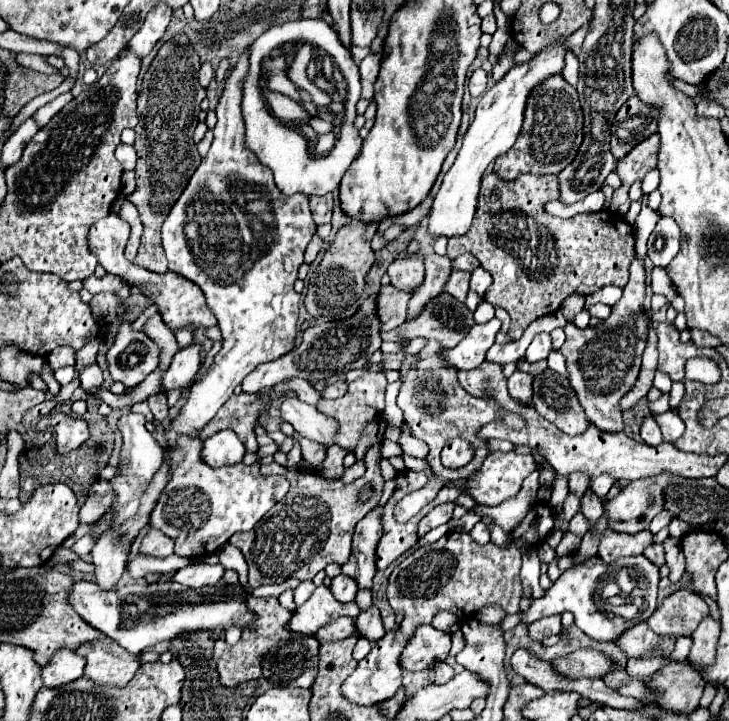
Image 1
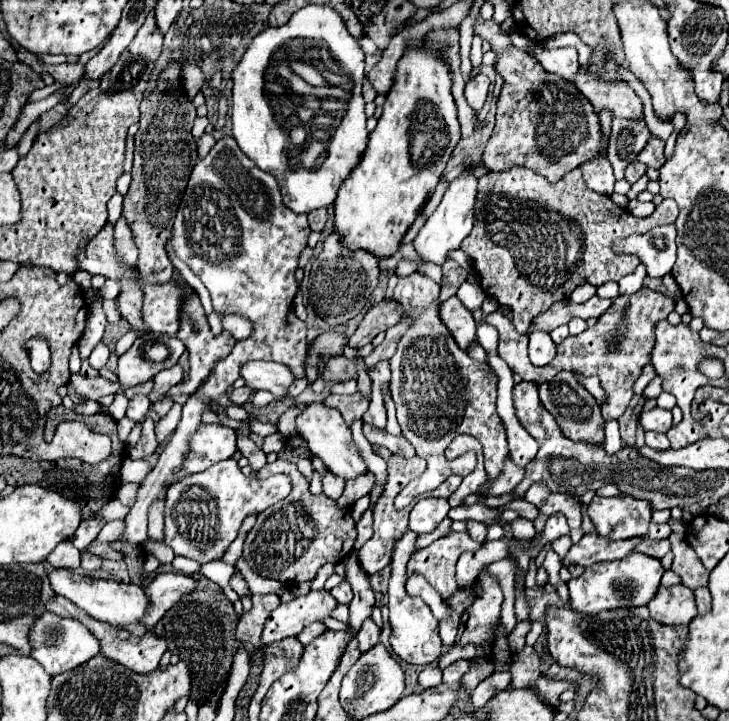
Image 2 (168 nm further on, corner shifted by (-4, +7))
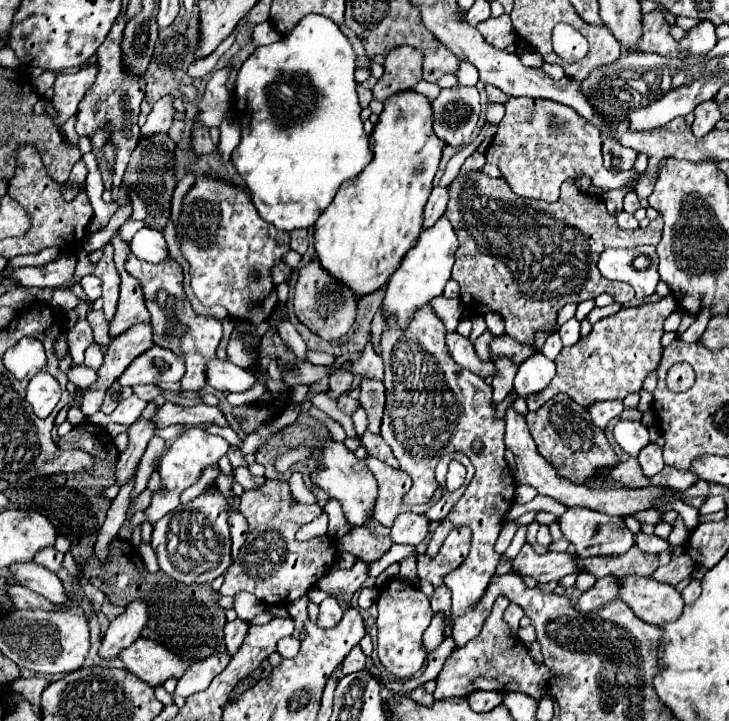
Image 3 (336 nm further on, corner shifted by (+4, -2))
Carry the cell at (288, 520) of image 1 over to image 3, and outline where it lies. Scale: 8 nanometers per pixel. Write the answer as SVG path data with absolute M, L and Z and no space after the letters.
M266 480L264 488L258 488L256 492L244 492L240 498L240 512L248 520L248 538L232 562L232 568L224 572L224 584L220 588L222 596L246 590L250 594L256 594L256 598L266 604L290 604L306 596L316 580L332 568L336 556L334 540L328 536L320 536L308 542L294 540L294 534L300 526L320 516L320 506L292 506L288 482Z

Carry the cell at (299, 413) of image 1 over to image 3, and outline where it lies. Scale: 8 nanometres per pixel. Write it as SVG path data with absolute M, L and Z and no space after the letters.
M328 440L328 446L320 450L320 458L322 458L322 466L328 466L328 468L320 468L318 472L314 472L312 474L314 482L326 494L334 496L342 504L342 510L352 526L366 526L366 522L374 516L374 504L378 498L378 486L376 486L374 474L342 442Z

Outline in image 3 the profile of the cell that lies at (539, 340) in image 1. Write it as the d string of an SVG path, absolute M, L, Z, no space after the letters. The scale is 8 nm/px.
M542 352L530 356L520 368L514 378L514 392L520 398L528 398L536 392L542 392L556 374L556 364L548 360Z

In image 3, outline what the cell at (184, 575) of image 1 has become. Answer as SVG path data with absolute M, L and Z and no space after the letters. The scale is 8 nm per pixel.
M132 602L122 616L110 622L106 636L102 638L98 656L104 660L114 660L124 648L128 648L134 640L140 638L140 630L148 622L148 604Z

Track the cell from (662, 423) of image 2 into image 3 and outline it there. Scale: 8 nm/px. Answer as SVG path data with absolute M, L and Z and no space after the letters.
M620 420L614 426L614 440L624 452L637 458L640 450L648 444L648 430L640 422Z

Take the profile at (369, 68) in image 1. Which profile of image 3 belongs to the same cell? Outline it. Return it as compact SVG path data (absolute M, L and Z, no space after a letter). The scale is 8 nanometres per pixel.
M400 46L390 52L384 62L384 76L374 86L374 98L384 102L386 98L408 90L422 80L422 52L412 46Z

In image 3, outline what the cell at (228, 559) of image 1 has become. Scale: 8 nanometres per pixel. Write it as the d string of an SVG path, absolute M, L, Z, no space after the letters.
M236 618L234 622L228 622L224 626L224 640L226 640L226 648L230 654L234 654L236 648L240 648L246 632L248 632L248 624L242 622L240 618Z

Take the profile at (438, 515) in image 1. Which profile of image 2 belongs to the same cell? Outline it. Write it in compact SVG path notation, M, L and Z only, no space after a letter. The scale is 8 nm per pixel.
M440 497L420 499L410 513L410 529L416 531L418 535L430 533L448 515L448 511L450 511L448 499L440 499Z

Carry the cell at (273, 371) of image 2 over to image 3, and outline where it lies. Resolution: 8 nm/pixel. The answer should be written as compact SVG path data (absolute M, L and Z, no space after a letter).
M218 358L206 364L206 376L206 384L222 392L244 392L256 382L256 378L248 372L242 372L240 366L232 362L222 362Z

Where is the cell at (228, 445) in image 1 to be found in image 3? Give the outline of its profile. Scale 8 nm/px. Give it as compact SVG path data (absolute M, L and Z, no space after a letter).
M196 426L196 428L190 428L186 430L184 434L180 434L174 444L162 454L160 458L160 478L162 478L162 484L166 486L164 492L158 492L152 500L152 506L148 508L148 516L152 522L158 522L162 516L166 516L170 510L174 510L180 500L178 496L190 488L192 484L196 484L200 480L200 474L204 468L210 468L210 466L216 466L218 460L228 452L230 444L220 438L220 436L212 436L208 434L204 428Z

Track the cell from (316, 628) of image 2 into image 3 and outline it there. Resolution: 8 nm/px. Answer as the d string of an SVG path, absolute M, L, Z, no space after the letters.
M288 636L288 638L282 638L282 640L278 642L276 652L278 652L282 658L292 658L292 656L296 656L298 648L300 648L300 640Z

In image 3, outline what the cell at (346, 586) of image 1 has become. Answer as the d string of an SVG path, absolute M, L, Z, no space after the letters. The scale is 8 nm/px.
M326 598L322 604L320 604L320 612L318 612L318 620L316 620L316 626L320 628L332 628L340 622L342 618L342 606L338 604L338 600L332 600L332 598Z

